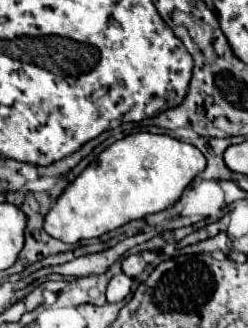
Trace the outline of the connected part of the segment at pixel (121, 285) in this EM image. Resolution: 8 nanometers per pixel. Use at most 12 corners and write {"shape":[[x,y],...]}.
{"shape":[[117,273],[107,285],[109,303],[131,293],[131,277]]}

